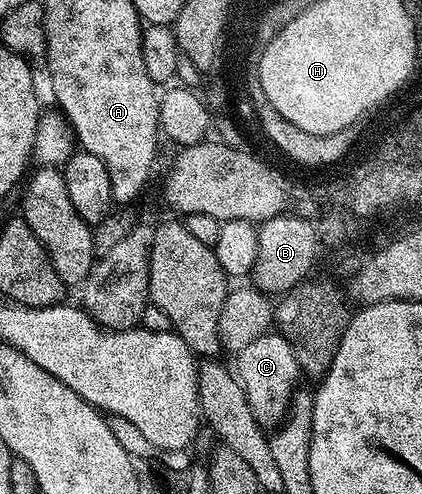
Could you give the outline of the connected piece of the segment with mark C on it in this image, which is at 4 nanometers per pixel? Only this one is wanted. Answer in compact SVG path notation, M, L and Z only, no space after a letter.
M268 331L253 339L253 343L241 350L234 361L234 372L240 387L244 389L245 399L248 400L253 415L263 427L275 424L278 426L288 416L289 406L297 389L295 384L301 380L300 367L294 357L293 347L278 331Z

